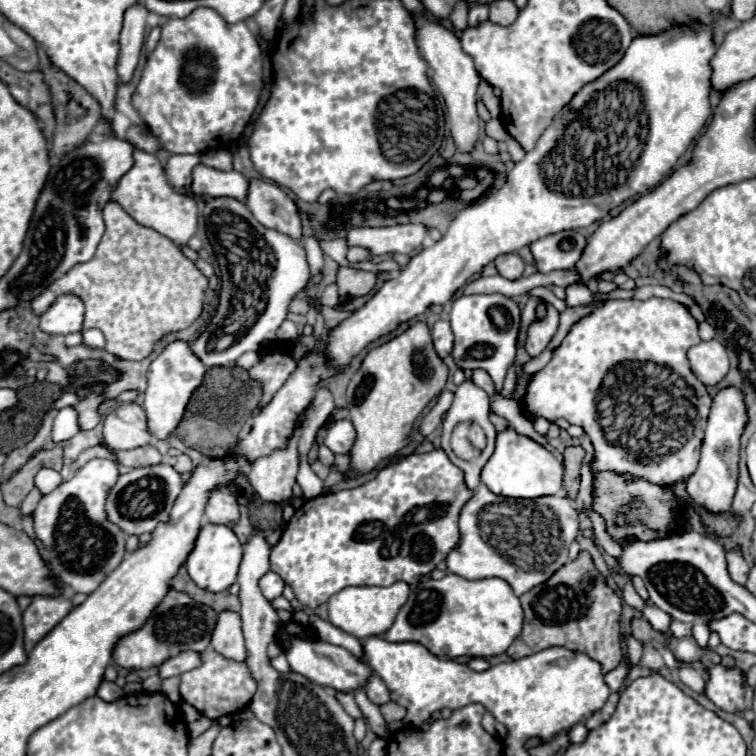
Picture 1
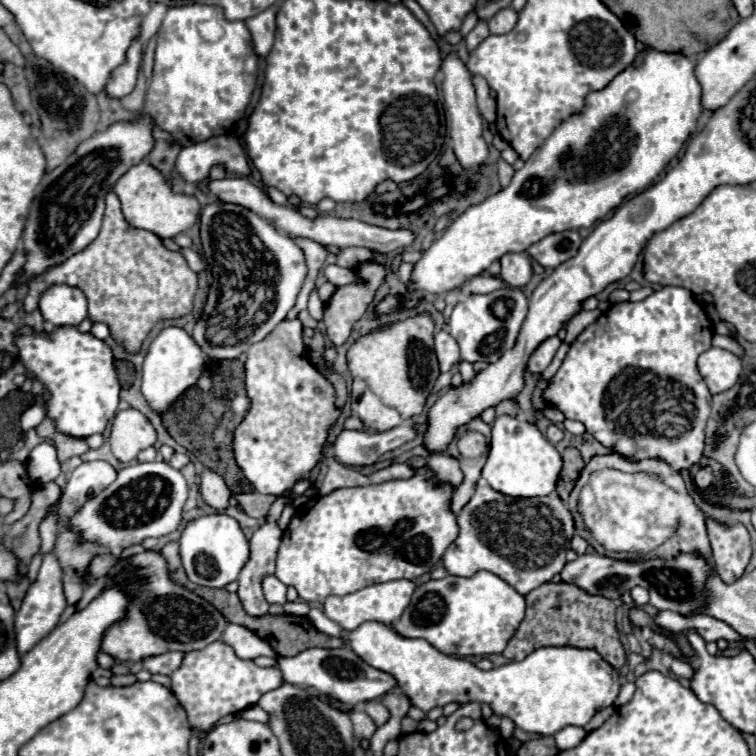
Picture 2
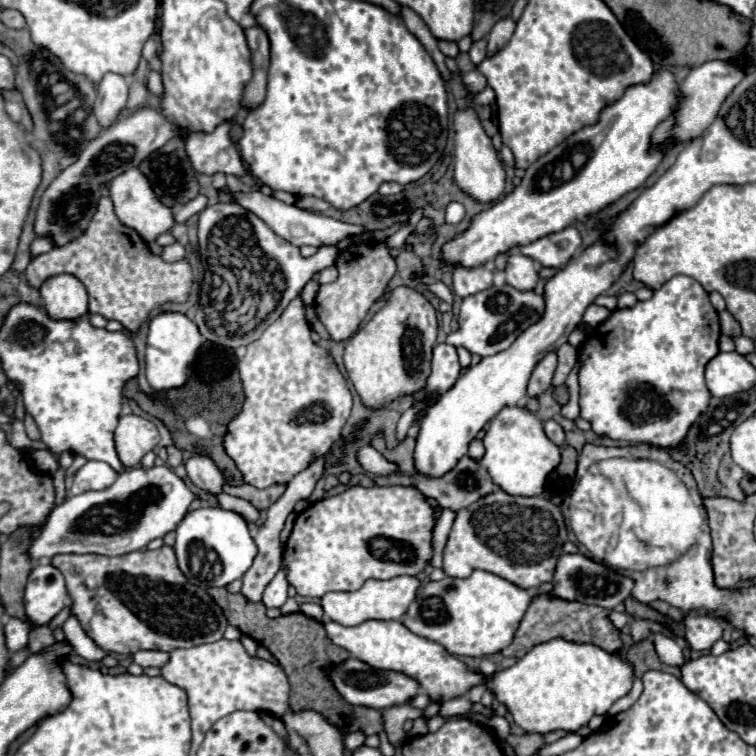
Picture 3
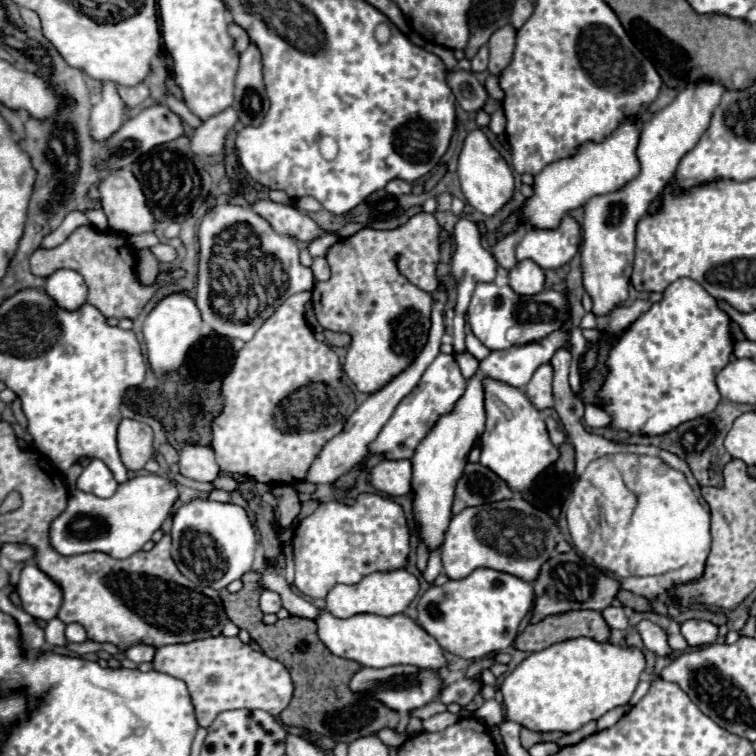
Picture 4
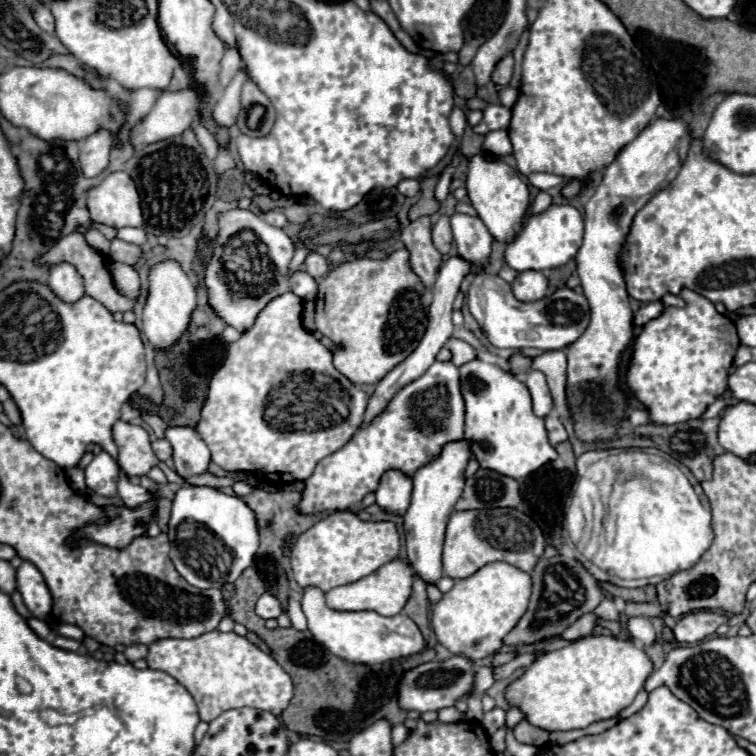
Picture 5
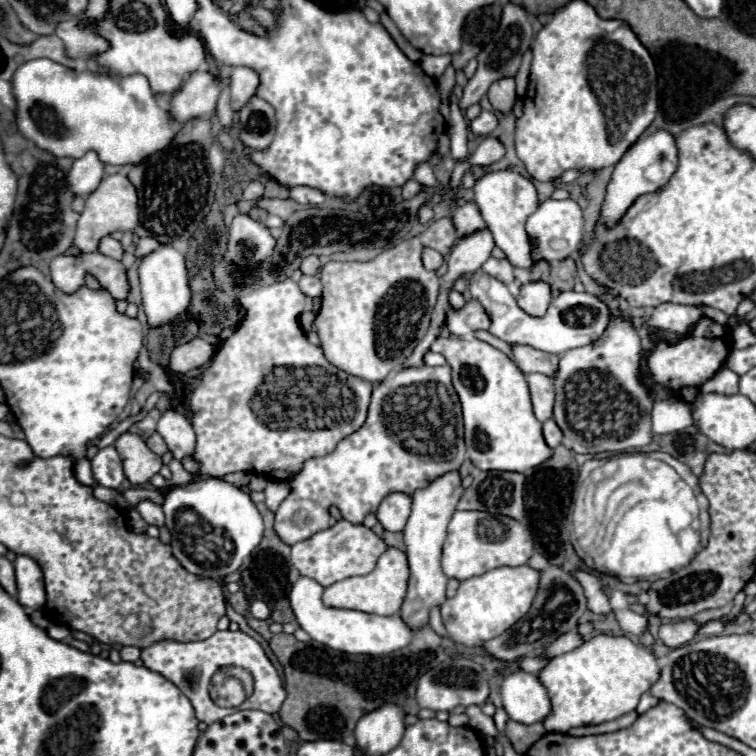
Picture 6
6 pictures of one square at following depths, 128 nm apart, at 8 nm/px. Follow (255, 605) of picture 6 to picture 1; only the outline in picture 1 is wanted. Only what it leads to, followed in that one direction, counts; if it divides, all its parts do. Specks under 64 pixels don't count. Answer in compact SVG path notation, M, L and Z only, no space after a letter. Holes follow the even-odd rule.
M266 572L266 574L260 578L260 590L262 590L262 594L264 594L268 600L274 600L276 596L282 594L282 590L284 590L284 580L282 580L276 572Z

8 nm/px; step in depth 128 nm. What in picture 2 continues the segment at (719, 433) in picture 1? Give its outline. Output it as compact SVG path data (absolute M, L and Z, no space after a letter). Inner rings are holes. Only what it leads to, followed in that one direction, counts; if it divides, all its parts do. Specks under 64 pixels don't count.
M700 466L700 470L694 474L694 484L696 484L696 488L700 492L712 488L714 486L714 474L712 474L712 470L708 466Z

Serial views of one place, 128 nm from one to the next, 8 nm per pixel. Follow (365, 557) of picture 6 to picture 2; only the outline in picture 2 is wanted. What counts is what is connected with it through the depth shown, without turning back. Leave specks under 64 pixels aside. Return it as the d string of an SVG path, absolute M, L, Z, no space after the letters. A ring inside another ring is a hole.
M420 466L406 480L314 496L296 508L284 530L274 576L286 586L294 586L304 602L324 602L332 594L344 596L370 584L400 578L416 580L432 572L458 536L456 514L450 510L452 492L454 488L448 484L436 488L428 466Z

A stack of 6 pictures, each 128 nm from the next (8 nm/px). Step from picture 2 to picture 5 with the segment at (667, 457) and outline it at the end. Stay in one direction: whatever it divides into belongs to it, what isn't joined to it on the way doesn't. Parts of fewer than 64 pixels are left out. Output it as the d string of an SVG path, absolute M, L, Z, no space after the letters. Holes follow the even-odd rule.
M688 288L680 292L680 298L686 302L684 308L666 306L668 310L662 310L658 318L644 324L642 332L634 338L632 358L626 370L626 384L630 392L636 396L638 402L644 404L650 422L656 426L678 424L678 422L700 418L706 412L706 408L724 394L728 370L732 366L736 348L740 346L734 322L728 316L720 314L710 300L704 300L704 296Z

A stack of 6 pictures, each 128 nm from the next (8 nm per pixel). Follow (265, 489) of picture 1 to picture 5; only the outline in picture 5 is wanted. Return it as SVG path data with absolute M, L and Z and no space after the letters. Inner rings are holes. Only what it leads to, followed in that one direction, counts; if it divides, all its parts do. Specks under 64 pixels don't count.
M286 292L274 298L238 342L228 346L222 368L212 376L198 434L212 452L212 462L228 472L248 472L284 486L312 476L316 464L342 448L360 428L368 396L332 364L332 352L302 326L302 300Z

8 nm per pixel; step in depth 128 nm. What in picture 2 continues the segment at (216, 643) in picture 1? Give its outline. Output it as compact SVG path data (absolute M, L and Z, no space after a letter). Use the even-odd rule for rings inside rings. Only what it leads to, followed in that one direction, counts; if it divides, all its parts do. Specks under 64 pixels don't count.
M228 624L226 630L222 632L220 640L224 644L232 646L236 656L240 656L244 660L254 660L258 656L276 656L276 652L270 648L268 642L264 642L262 638L258 638L256 634L252 634L250 630L246 630L240 624Z

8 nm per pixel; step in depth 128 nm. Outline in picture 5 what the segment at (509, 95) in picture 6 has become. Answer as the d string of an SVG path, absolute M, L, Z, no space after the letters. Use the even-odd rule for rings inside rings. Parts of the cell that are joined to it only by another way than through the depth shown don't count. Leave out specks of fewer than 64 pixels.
M508 54L508 56L504 56L504 60L500 60L500 64L496 64L496 68L492 72L492 82L508 84L512 78L512 68L514 68L514 58L512 58L512 54Z

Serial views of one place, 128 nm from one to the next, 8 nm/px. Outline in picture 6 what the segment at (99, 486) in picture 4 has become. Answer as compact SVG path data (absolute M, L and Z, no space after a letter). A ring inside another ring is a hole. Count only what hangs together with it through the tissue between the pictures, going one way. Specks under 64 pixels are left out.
M114 446L102 448L92 458L92 476L100 486L106 486L106 488L118 488L122 484L124 470Z

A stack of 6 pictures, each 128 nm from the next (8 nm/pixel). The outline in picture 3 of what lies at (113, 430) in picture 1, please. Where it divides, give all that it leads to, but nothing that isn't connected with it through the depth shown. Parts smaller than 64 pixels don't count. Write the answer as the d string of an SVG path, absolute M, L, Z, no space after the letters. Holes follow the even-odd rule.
M136 414L120 416L114 432L114 442L118 458L126 468L138 466L142 456L150 452L158 444L158 440L160 434L150 420L140 418Z

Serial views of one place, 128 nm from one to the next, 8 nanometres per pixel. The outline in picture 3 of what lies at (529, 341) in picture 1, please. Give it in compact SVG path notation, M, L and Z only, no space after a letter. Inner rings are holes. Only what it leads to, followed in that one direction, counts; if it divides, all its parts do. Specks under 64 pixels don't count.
M548 352L534 368L528 384L528 396L538 396L552 384L552 374L556 370L556 352Z

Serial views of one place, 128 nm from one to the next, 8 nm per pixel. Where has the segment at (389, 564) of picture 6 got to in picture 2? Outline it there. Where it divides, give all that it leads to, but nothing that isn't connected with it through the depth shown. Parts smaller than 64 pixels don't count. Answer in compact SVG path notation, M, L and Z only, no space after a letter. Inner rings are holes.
M392 580L392 582L384 582L384 584L374 584L374 586L366 586L358 592L352 594L344 594L344 596L328 596L324 602L324 614L334 620L336 624L340 624L346 632L356 630L362 622L374 620L374 622L382 622L382 624L394 624L404 608L410 604L412 592L414 592L414 582L410 580Z

